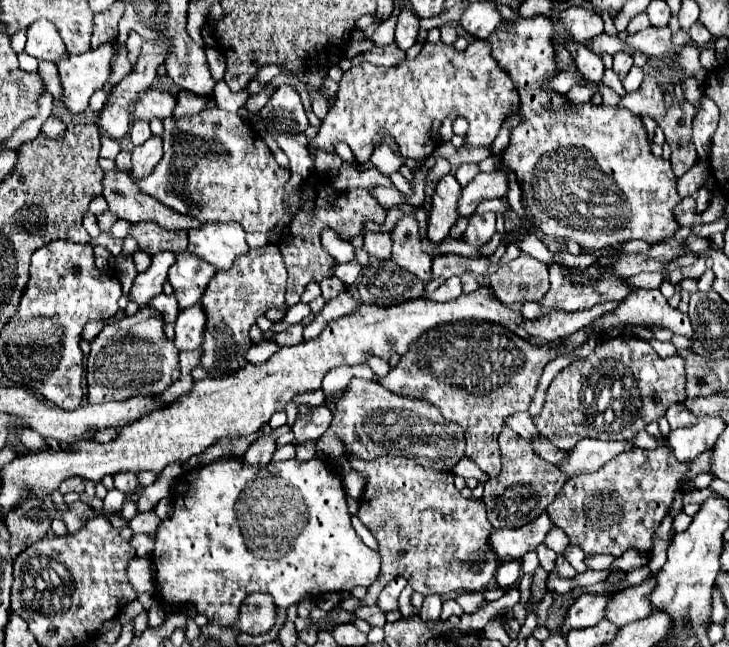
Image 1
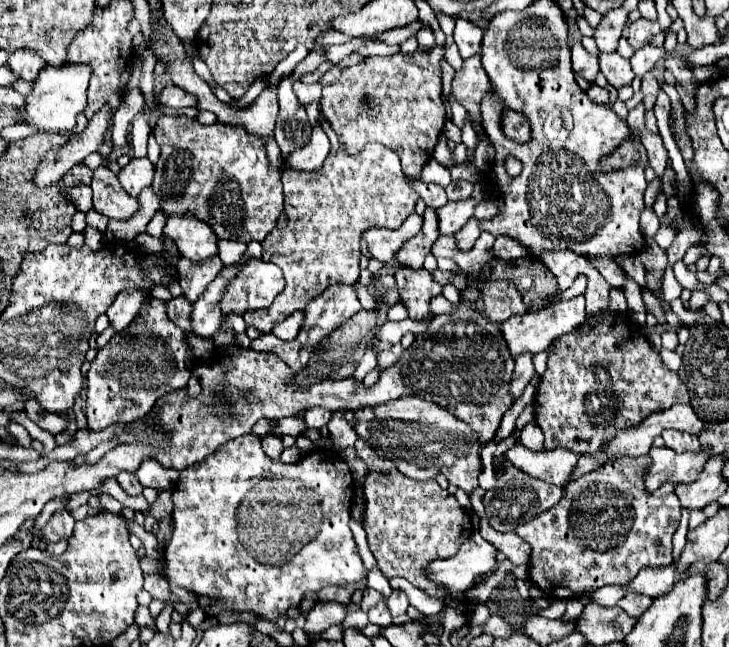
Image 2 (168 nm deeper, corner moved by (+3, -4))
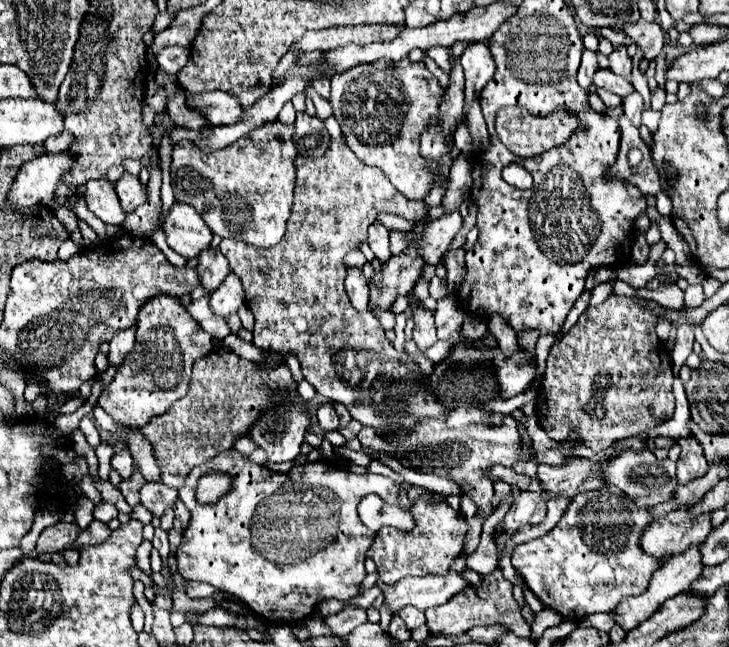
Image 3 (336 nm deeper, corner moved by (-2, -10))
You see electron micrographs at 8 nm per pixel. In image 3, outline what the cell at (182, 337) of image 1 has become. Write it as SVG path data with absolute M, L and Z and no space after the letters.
M233 272L223 280L223 284L209 298L209 306L213 314L221 318L235 314L243 304L245 304L245 292L241 280Z

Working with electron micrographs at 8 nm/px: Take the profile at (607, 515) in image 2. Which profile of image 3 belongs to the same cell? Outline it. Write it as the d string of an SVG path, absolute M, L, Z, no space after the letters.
M617 488L579 492L553 530L515 546L511 562L547 608L579 620L593 612L613 610L623 598L645 592L653 572L663 566L641 548L641 536L649 524L649 508L637 508Z

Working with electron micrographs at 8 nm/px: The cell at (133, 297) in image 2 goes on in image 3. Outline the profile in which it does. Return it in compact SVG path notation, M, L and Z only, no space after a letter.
M135 326L125 328L123 332L117 332L117 336L113 336L113 340L109 342L109 346L111 346L109 362L119 366L123 362L125 354L129 354L133 350L133 344L135 344Z

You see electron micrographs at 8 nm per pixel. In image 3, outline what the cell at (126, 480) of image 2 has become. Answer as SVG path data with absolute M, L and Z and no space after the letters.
M145 482L139 492L141 504L155 516L161 516L169 506L177 502L177 490L165 486L163 482Z

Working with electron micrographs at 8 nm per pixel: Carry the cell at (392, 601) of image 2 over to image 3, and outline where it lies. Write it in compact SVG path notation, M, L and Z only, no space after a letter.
M401 608L399 616L403 618L403 622L407 624L407 628L409 628L409 630L413 630L413 628L417 628L417 626L421 626L421 624L425 622L423 612L421 612L421 610L417 610L417 608Z

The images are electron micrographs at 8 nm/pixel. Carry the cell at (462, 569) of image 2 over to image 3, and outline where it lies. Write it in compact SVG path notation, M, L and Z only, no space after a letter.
M449 572L445 576L409 576L393 586L385 586L385 602L391 606L393 614L397 614L405 604L427 610L445 604L445 600L453 598L467 586L471 584L461 576L461 572Z

